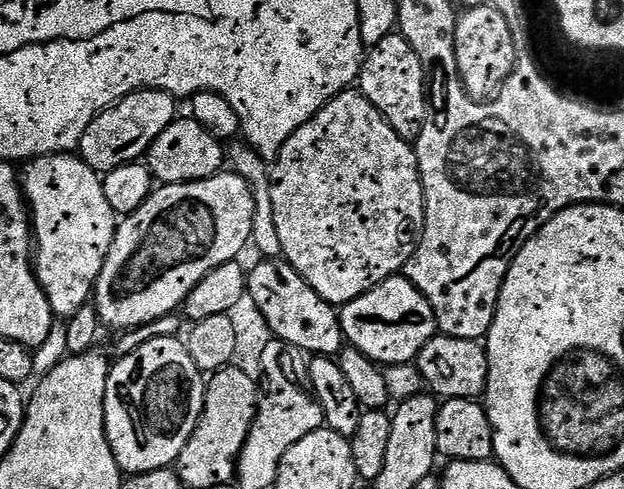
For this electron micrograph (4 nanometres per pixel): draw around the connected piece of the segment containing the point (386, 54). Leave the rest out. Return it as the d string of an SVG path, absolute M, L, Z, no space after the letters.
M397 31L389 33L387 39L379 39L379 43L366 52L365 62L361 64L359 91L385 116L389 126L403 140L410 143L416 142L417 138L421 136L426 121L430 120L431 117L429 97L425 94L425 68L427 68L427 65L421 54L417 53L415 47L411 47L409 40L402 37L400 32Z

